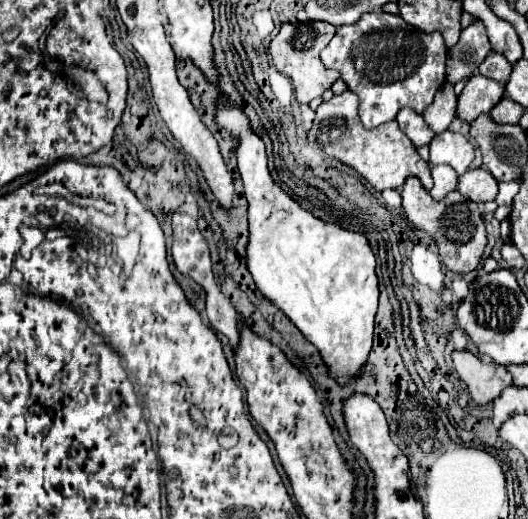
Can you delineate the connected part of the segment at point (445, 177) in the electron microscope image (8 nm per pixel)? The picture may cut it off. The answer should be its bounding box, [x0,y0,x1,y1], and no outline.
[430,166,458,200]

